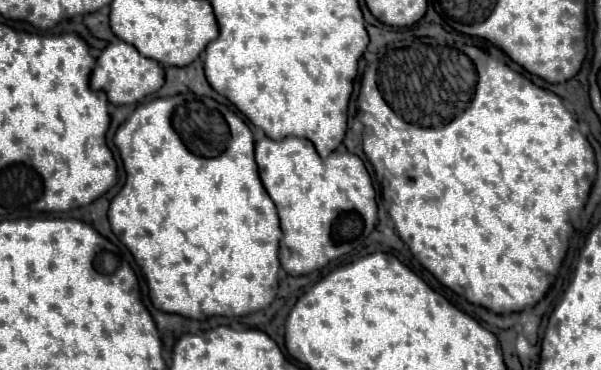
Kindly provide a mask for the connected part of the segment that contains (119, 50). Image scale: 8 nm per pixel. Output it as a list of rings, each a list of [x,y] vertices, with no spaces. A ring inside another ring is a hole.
[[[118,39],[118,43],[112,43],[102,51],[102,55],[98,57],[96,67],[92,71],[92,79],[90,79],[90,87],[106,91],[110,103],[114,103],[114,105],[136,103],[136,101],[144,99],[146,95],[156,93],[162,85],[164,85],[162,65],[154,59],[140,55],[134,45],[120,41],[120,39]]]

